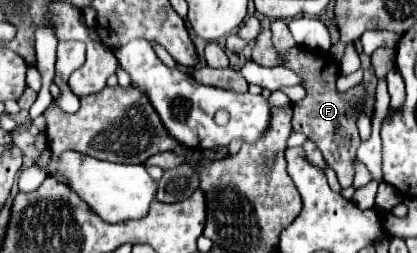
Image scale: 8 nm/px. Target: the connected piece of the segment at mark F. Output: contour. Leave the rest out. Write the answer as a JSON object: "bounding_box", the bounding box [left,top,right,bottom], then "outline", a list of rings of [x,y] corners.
{"bounding_box":[252,27,366,187],"outline":[[[268,27],[262,29],[262,33],[258,35],[258,39],[252,45],[252,61],[256,61],[258,65],[264,65],[264,67],[276,67],[276,65],[290,67],[302,79],[300,85],[306,89],[306,97],[302,101],[294,103],[294,107],[292,107],[292,111],[294,111],[292,127],[294,127],[294,131],[304,133],[310,141],[314,141],[318,145],[324,159],[336,171],[340,185],[350,187],[354,173],[356,173],[356,169],[354,169],[356,149],[360,145],[356,121],[358,121],[358,115],[364,113],[366,87],[360,83],[344,93],[338,91],[336,81],[340,77],[340,69],[338,69],[338,63],[328,53],[320,53],[310,47],[294,47],[294,49],[288,49],[284,55],[280,55],[272,43],[272,31]]]}

